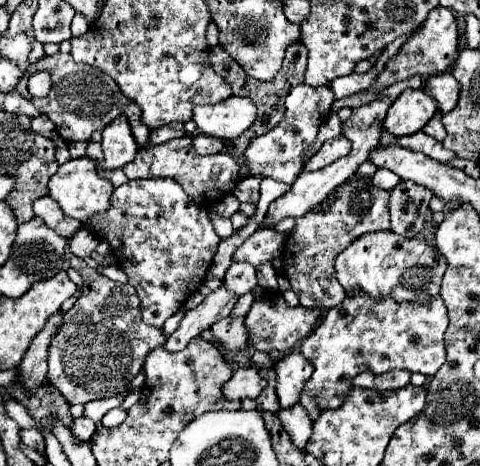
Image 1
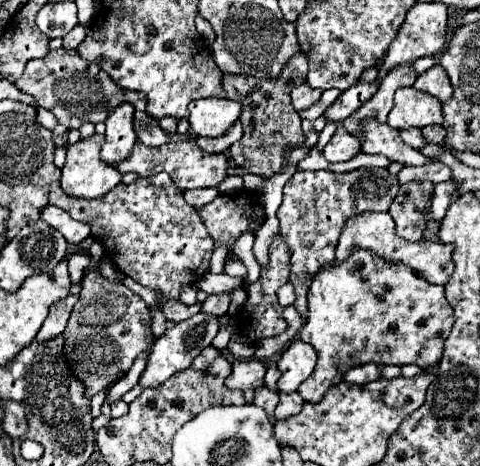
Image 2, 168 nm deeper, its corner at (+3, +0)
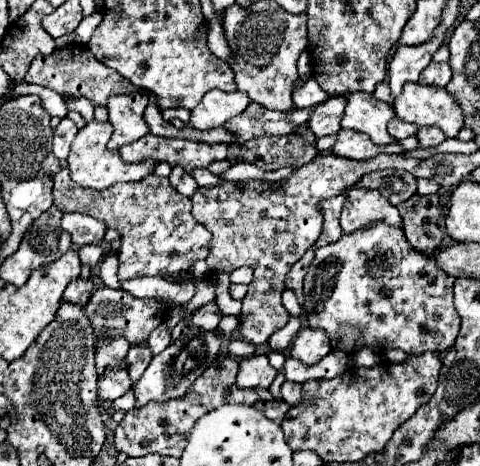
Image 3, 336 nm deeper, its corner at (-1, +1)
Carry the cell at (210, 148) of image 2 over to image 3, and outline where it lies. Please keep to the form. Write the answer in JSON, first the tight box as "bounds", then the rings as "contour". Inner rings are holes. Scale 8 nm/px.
{"bounds":[224,102,314,146],"contour":[[[250,102],[246,112],[238,114],[234,120],[228,120],[224,124],[224,128],[228,132],[234,132],[234,144],[240,146],[242,142],[256,138],[256,136],[264,136],[264,134],[290,134],[294,132],[294,128],[308,124],[310,112],[314,108],[294,108],[290,112],[276,112],[276,110],[268,110],[262,104]]]}

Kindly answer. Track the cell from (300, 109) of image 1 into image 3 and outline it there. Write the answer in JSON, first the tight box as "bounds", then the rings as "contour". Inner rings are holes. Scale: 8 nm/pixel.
{"bounds":[292,78,330,106],"contour":[[[310,78],[302,88],[298,88],[294,94],[292,94],[292,100],[294,100],[294,106],[308,106],[308,104],[322,104],[326,102],[330,96],[320,88],[320,84]]]}

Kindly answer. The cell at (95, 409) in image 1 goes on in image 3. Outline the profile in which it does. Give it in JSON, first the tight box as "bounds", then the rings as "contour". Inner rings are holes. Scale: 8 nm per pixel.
{"bounds":[148,324,172,356],"contour":[[[160,324],[148,338],[148,348],[152,352],[152,356],[160,354],[172,340],[172,334],[170,334],[170,328],[166,324]]]}

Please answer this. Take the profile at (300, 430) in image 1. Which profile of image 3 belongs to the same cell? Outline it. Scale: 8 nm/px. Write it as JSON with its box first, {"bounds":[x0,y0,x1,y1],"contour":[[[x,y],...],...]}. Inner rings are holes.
{"bounds":[282,382,302,406],"contour":[[[284,382],[282,384],[282,400],[290,406],[298,406],[302,402],[302,384],[296,382]]]}

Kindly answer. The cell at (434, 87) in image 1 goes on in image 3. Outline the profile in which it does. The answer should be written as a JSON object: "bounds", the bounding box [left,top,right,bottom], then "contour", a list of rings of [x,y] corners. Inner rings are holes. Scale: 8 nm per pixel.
{"bounds":[418,62,452,88],"contour":[[[432,62],[432,64],[420,74],[420,80],[418,80],[418,82],[424,84],[424,86],[440,86],[440,88],[444,88],[450,80],[452,80],[452,70],[450,70],[448,62],[440,62],[440,64]]]}

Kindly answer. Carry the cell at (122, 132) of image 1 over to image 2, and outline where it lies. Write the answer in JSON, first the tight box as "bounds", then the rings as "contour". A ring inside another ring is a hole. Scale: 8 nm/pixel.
{"bounds":[100,103,136,165],"contour":[[[122,103],[114,109],[114,113],[106,119],[106,143],[102,145],[100,157],[110,165],[118,165],[118,161],[130,155],[130,149],[136,143],[136,133],[132,127],[134,105]]]}

